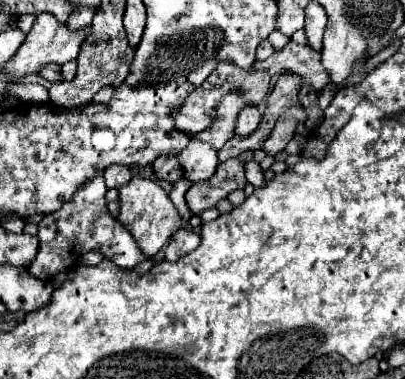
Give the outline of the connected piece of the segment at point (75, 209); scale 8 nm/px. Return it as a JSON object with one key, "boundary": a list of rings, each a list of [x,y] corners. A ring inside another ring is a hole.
{"boundary":[[[96,173],[92,181],[88,181],[84,187],[80,187],[74,195],[72,201],[64,203],[58,211],[48,213],[42,217],[38,223],[38,233],[40,233],[40,253],[28,267],[28,271],[38,277],[38,279],[52,279],[56,273],[72,269],[76,261],[88,253],[88,251],[98,251],[102,253],[104,259],[110,259],[116,263],[120,269],[134,269],[136,263],[144,261],[146,257],[138,249],[134,237],[108,213],[106,207],[106,183],[104,183],[104,173]]]}

